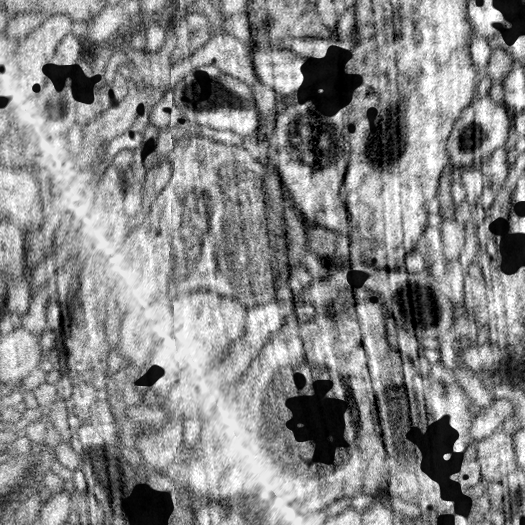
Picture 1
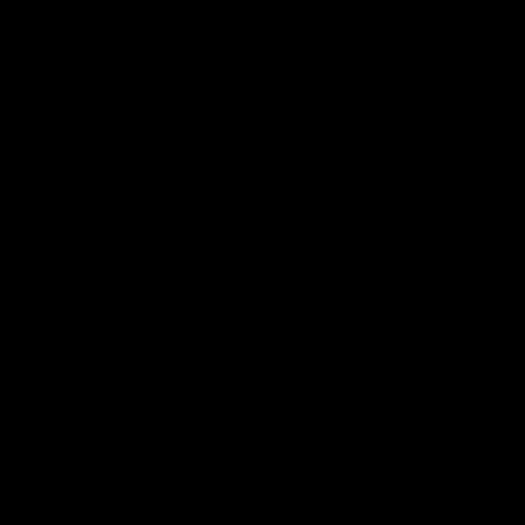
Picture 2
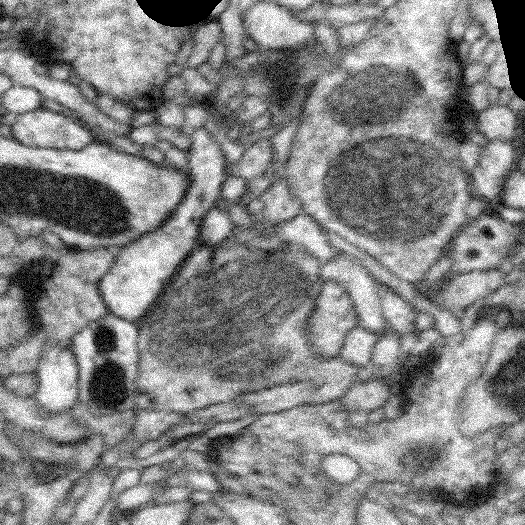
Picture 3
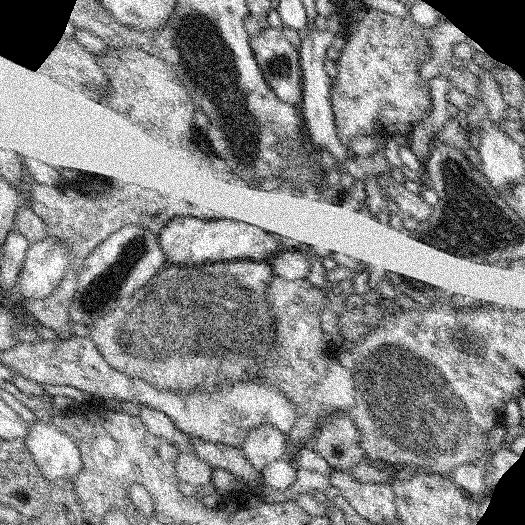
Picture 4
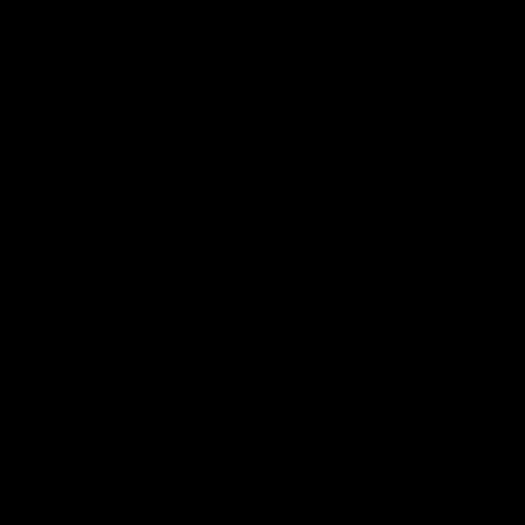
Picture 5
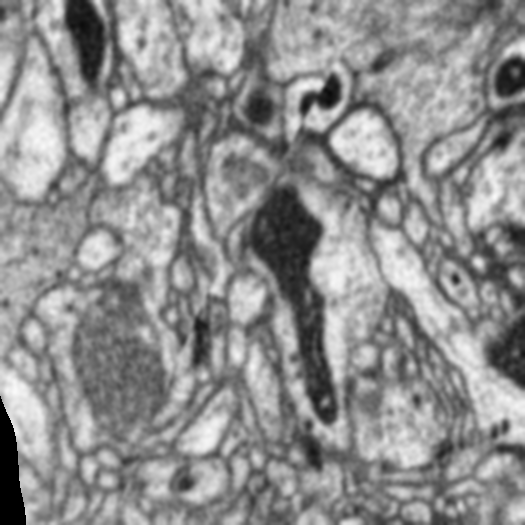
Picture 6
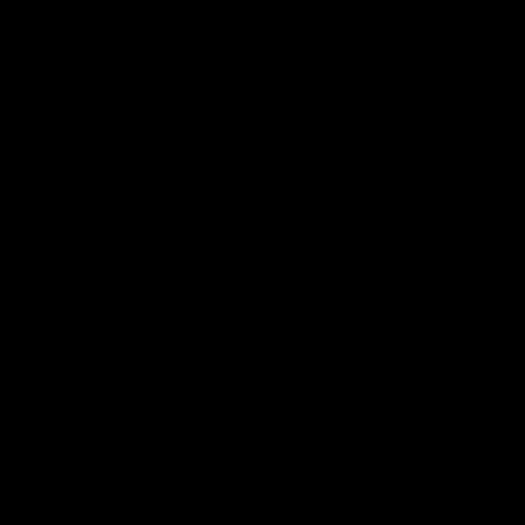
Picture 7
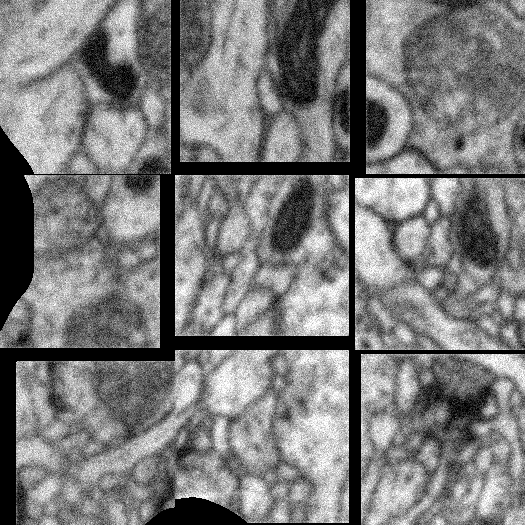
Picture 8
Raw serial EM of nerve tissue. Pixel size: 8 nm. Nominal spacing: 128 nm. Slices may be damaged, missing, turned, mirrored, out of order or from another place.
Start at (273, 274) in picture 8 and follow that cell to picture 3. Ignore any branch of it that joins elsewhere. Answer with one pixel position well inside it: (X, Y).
(357, 347)

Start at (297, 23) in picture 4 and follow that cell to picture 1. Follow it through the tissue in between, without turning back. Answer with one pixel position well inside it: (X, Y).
(519, 95)

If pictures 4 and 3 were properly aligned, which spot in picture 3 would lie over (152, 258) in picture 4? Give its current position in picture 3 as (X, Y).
(122, 324)

